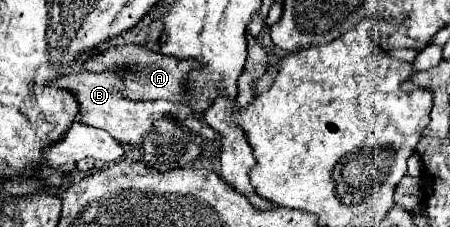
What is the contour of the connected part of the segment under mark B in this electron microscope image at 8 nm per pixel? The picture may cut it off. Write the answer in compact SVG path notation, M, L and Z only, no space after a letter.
M68 71L62 77L54 79L52 87L68 89L76 97L78 109L80 109L80 123L86 123L90 127L98 127L98 129L108 131L118 143L140 145L144 137L154 135L154 121L156 119L168 115L168 117L174 117L178 121L182 121L192 113L190 107L186 107L182 103L172 103L172 101L164 101L164 99L132 101L132 99L122 97L122 93L120 93L120 87L122 87L120 75L110 73L110 71L98 73L98 75L92 75L92 73L86 73L86 71L82 71L82 73Z

